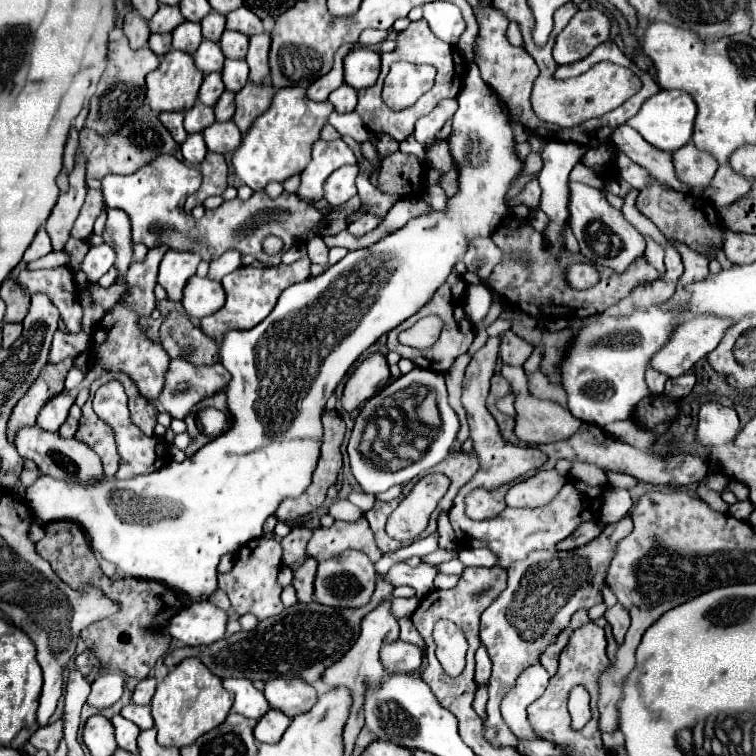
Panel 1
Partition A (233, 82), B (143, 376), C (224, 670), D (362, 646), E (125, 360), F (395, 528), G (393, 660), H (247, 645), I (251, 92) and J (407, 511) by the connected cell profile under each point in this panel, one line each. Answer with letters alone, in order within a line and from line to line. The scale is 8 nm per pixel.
A
B E
C H
D
F J
G
I

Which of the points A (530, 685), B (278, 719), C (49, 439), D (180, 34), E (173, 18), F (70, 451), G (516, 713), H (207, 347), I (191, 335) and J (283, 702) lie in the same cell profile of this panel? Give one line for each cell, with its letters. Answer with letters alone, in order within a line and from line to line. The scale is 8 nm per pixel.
A G
B
C F
D
E
H I
J

